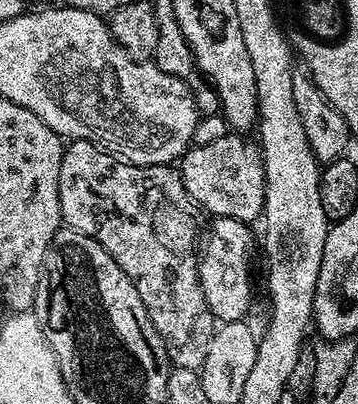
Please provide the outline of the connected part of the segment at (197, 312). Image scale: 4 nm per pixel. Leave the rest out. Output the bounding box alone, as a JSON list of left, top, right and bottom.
[59,139,217,371]

